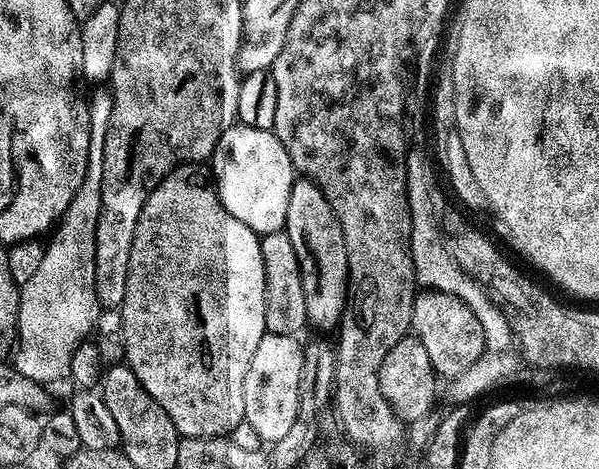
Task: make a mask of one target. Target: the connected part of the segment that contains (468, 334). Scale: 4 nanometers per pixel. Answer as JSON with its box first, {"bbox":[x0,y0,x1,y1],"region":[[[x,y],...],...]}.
{"bbox":[410,291,486,379],"region":[[[431,291],[421,292],[415,298],[410,324],[413,334],[423,342],[424,349],[431,358],[434,372],[439,378],[453,379],[460,376],[485,354],[486,338],[480,319],[455,295]]]}

